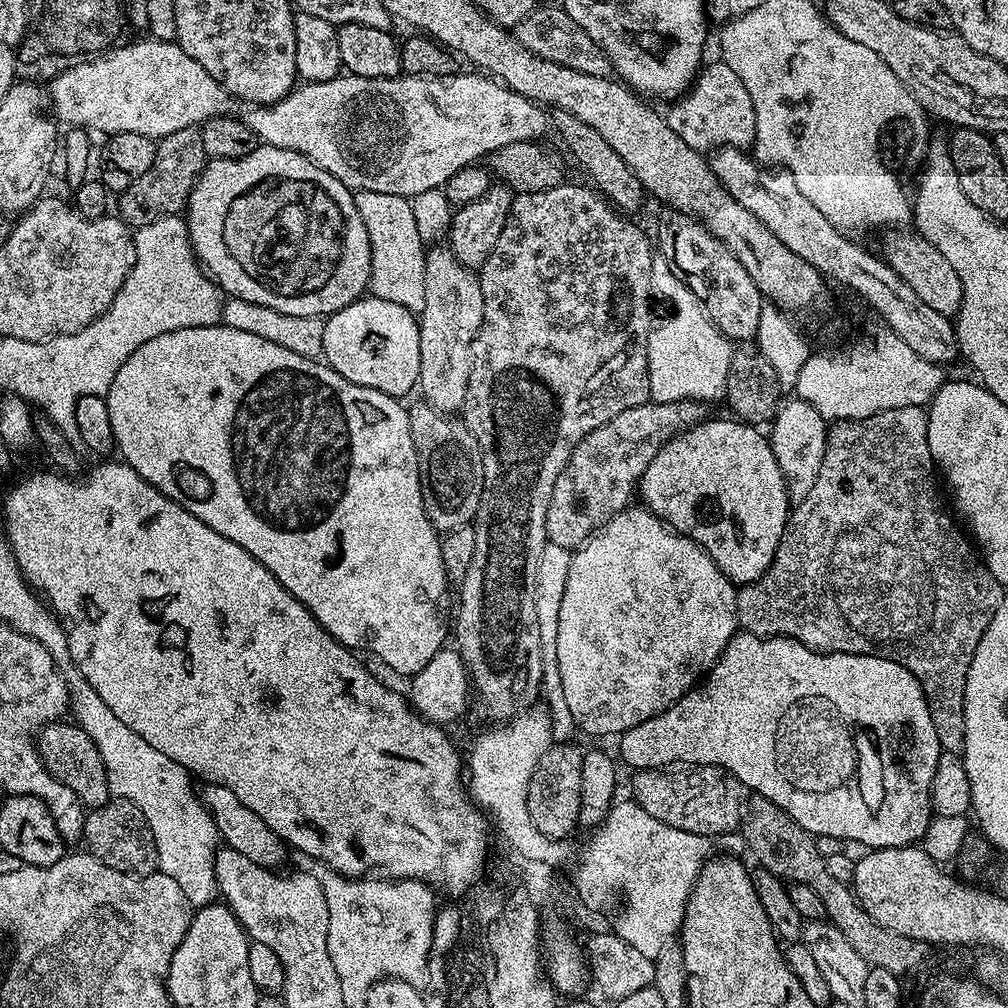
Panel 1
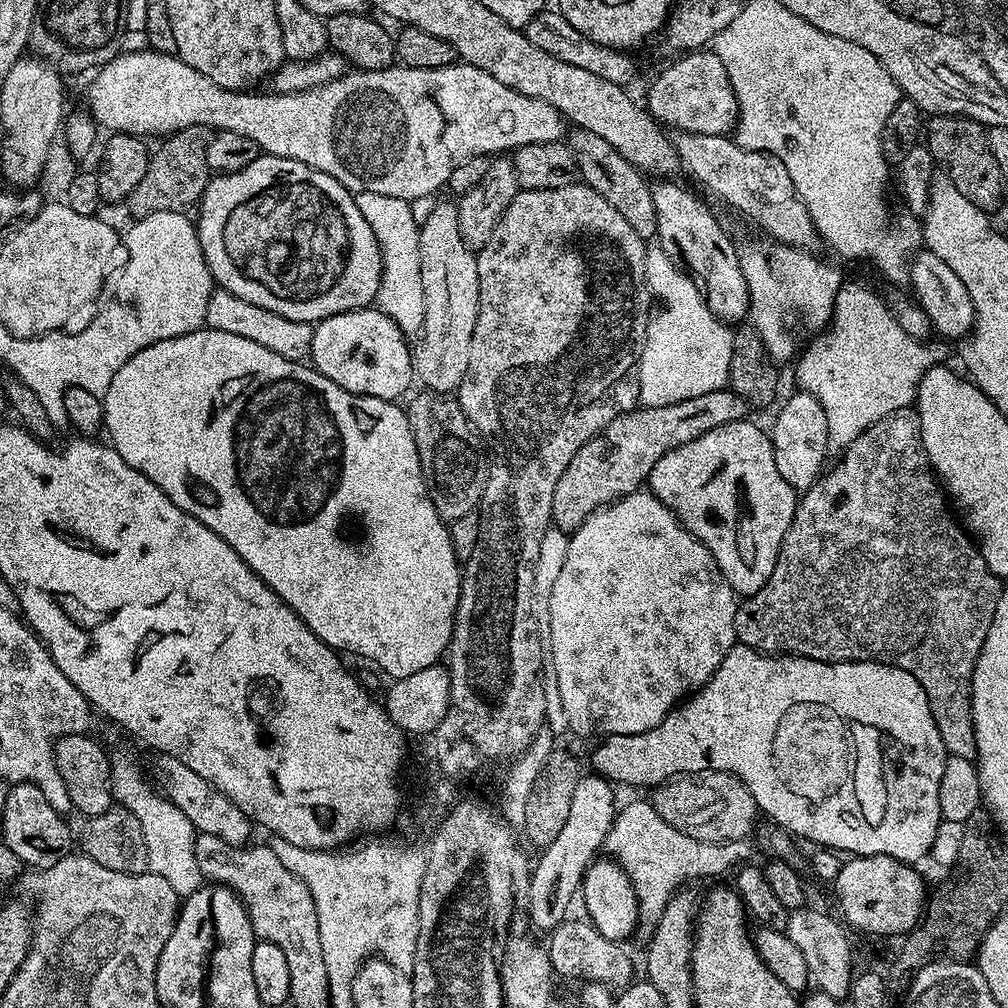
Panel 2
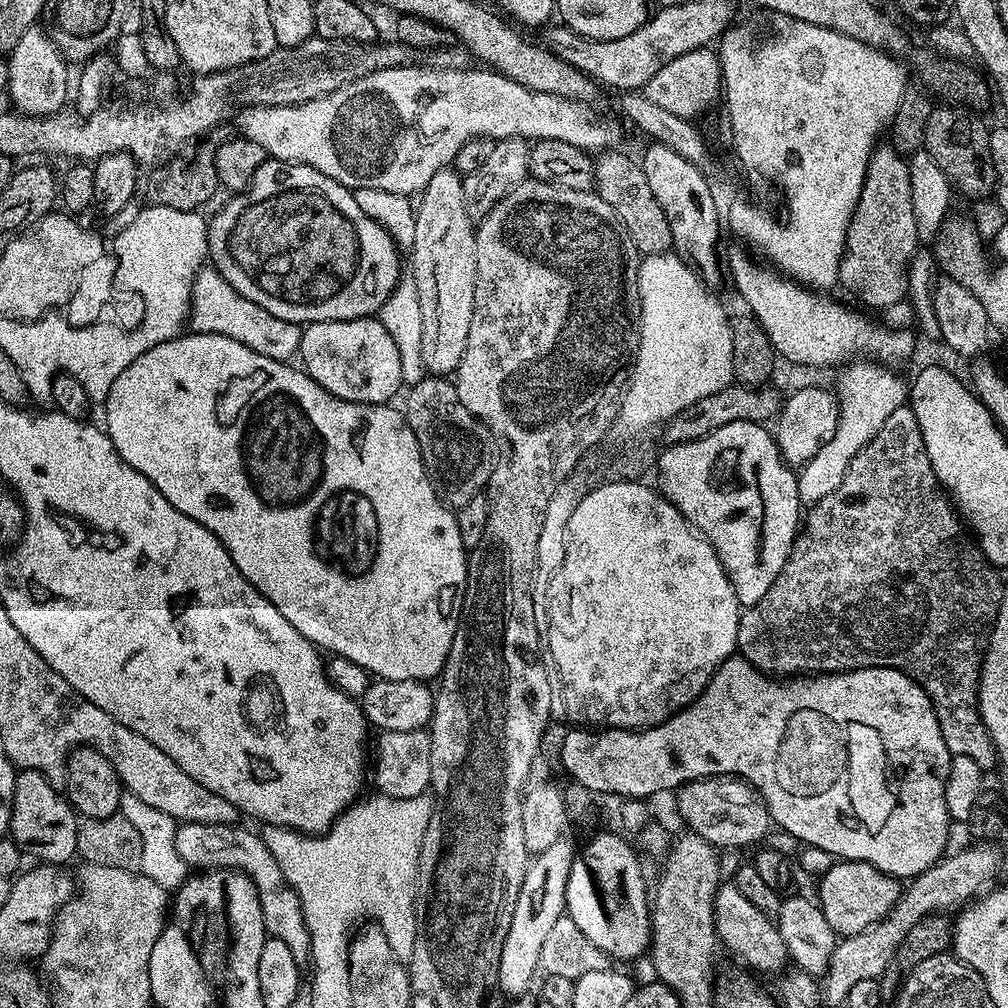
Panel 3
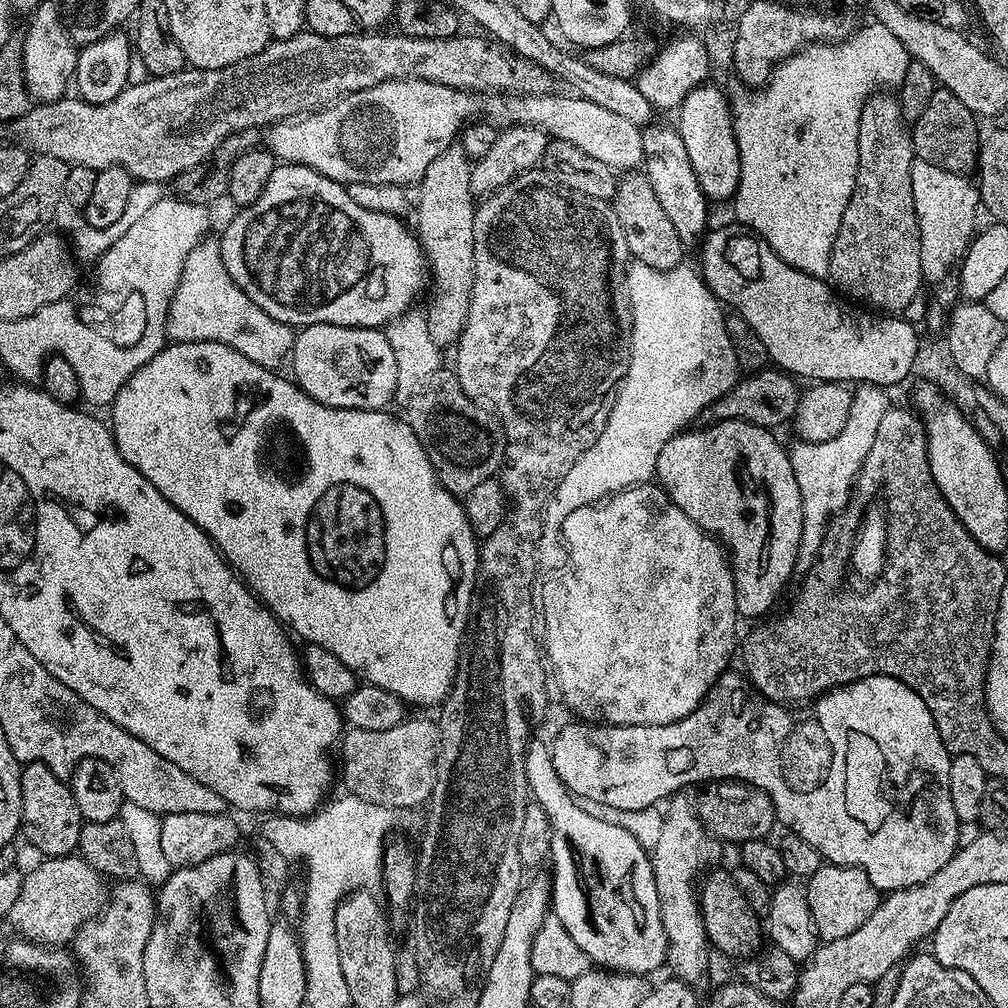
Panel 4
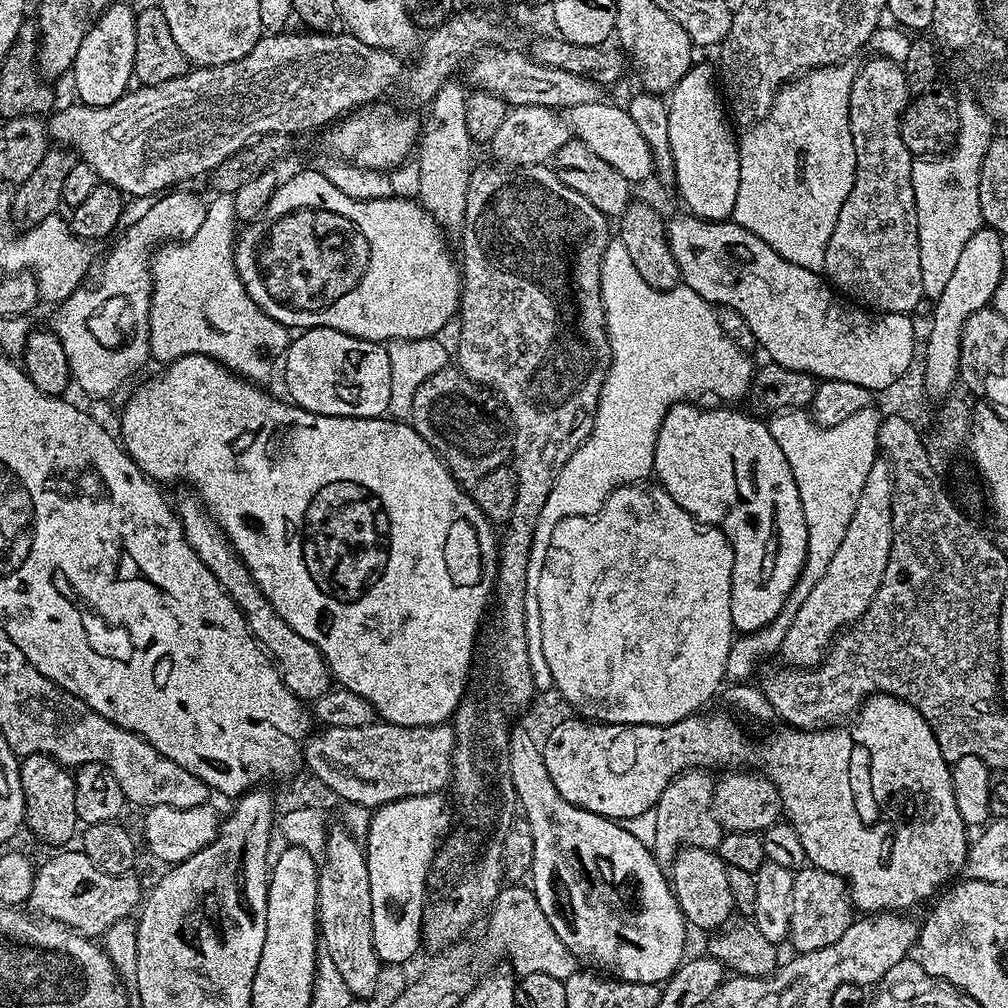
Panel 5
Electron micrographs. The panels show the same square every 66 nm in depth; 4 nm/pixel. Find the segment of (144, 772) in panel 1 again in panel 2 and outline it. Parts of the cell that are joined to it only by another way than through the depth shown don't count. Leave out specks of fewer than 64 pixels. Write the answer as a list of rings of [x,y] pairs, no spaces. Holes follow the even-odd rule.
[[[128,756],[115,757],[112,760],[112,794],[115,803],[128,808],[142,822],[142,834],[146,834],[146,854],[148,855],[148,871],[166,878],[170,886],[181,896],[187,898],[202,886],[200,867],[196,861],[197,831],[191,821],[161,794],[153,784],[144,777],[144,772]]]

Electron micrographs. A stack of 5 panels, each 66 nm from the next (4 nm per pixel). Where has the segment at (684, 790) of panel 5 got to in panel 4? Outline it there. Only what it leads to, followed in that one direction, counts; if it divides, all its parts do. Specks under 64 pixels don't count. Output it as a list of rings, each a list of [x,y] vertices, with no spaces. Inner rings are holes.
[[[673,799],[667,805],[668,812],[663,813],[662,830],[658,834],[658,842],[650,850],[650,859],[654,886],[658,890],[662,926],[668,939],[667,967],[672,967],[671,975],[675,979],[696,986],[708,972],[708,952],[710,953],[708,935],[700,917],[696,872],[703,873],[719,865],[716,863],[720,860],[722,844],[705,828],[696,815],[695,807],[680,799]]]

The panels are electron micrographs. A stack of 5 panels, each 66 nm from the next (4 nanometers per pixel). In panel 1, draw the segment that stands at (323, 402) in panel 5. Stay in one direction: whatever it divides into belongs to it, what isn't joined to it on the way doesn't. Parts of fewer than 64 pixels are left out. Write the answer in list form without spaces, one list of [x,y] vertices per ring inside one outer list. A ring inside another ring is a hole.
[[[371,294],[333,312],[324,320],[323,359],[346,382],[404,398],[420,382],[420,325],[409,308]]]

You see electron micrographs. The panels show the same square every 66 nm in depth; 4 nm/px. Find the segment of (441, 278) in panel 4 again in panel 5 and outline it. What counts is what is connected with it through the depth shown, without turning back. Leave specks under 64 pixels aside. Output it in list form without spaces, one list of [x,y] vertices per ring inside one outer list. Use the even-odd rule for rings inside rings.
[[[447,79],[437,90],[435,98],[430,103],[432,109],[430,124],[429,126],[427,124],[418,141],[418,155],[414,160],[419,175],[418,202],[445,230],[451,228],[460,230],[464,227],[466,194],[474,167],[472,161],[474,141],[468,134],[466,126],[467,91],[457,82],[455,79]]]

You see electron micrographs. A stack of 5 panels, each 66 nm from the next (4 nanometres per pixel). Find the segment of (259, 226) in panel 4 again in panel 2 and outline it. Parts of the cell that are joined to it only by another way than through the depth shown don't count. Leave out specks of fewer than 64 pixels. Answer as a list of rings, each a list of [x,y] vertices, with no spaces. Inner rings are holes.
[[[261,154],[250,166],[237,172],[226,172],[211,177],[205,192],[198,203],[200,217],[195,217],[196,233],[202,246],[202,254],[206,266],[210,270],[213,281],[223,291],[234,294],[254,306],[262,306],[262,310],[270,310],[274,314],[282,314],[282,318],[301,320],[307,324],[330,318],[334,314],[352,312],[356,308],[367,308],[375,301],[378,286],[382,282],[382,254],[378,246],[378,238],[374,238],[374,230],[362,218],[362,210],[358,210],[356,198],[347,188],[343,188],[338,181],[330,178],[330,174],[322,174],[322,170],[314,170],[294,158],[278,158]]]

